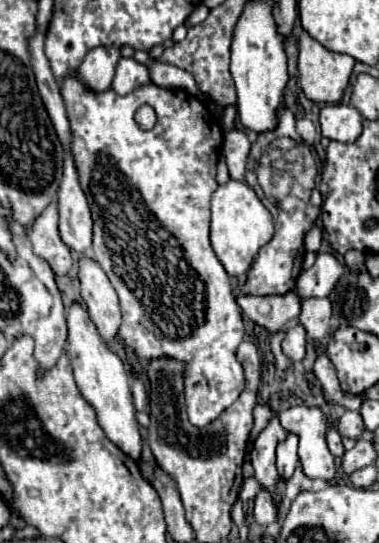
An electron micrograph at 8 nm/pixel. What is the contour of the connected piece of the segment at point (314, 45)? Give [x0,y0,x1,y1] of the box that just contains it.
[297,31,355,103]

